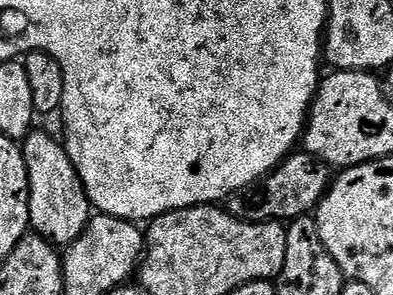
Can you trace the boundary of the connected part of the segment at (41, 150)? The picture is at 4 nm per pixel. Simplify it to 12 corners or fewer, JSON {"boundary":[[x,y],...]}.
{"boundary":[[35,129],[31,227],[78,243],[93,208],[64,144]]}

